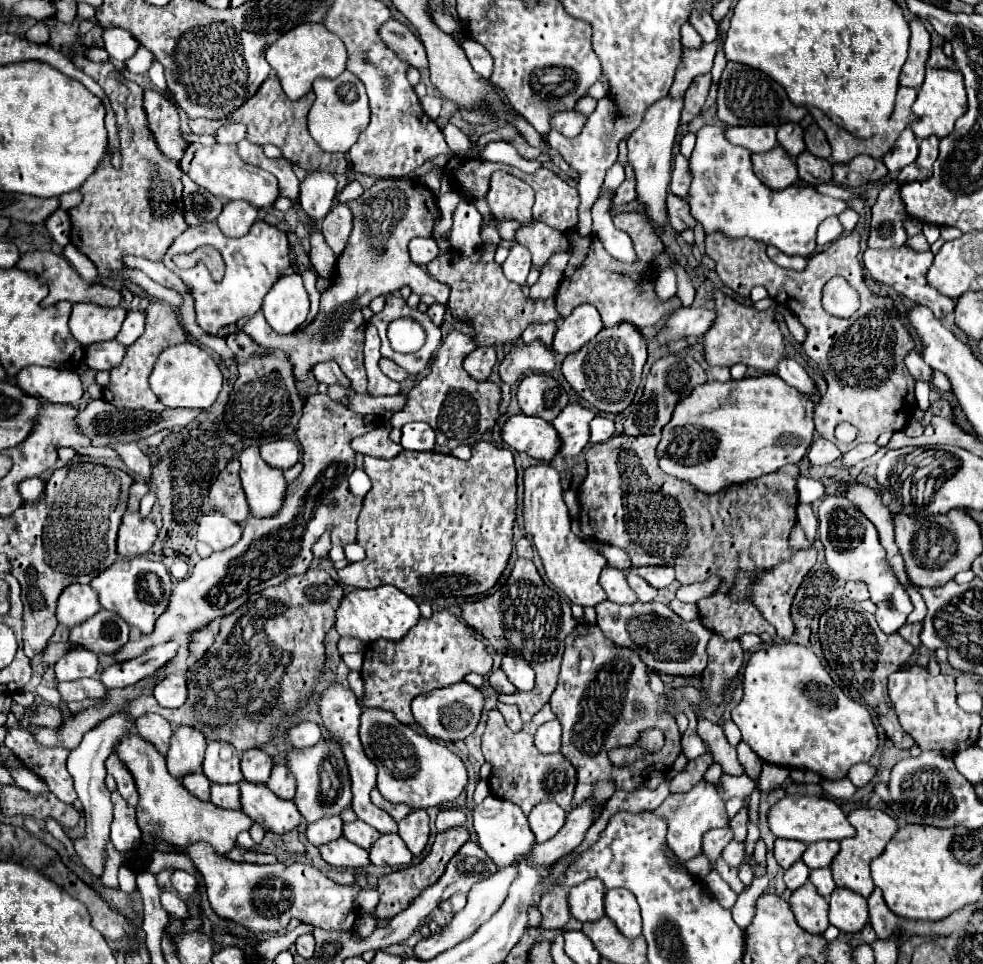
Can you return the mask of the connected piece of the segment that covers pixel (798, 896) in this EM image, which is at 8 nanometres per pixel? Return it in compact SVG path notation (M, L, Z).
M807 882L803 888L795 890L791 894L791 908L795 914L795 920L799 922L799 926L811 934L823 934L829 926L829 918L827 918L827 900L823 896L819 896L819 892L815 890L815 886L811 882Z

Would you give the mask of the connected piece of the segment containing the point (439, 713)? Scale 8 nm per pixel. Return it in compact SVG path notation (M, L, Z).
M461 682L461 684L453 684L447 688L439 688L433 690L429 694L421 694L413 700L413 716L415 722L433 738L437 740L445 740L445 742L457 742L457 740L465 740L475 728L477 722L481 718L481 710L483 710L483 694L479 688Z

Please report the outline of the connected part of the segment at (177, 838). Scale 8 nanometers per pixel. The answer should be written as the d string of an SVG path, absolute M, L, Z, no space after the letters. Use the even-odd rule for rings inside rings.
M139 734L123 738L123 742L115 748L115 754L119 754L119 758L129 768L129 772L135 776L137 782L137 790L139 790L137 822L143 832L143 844L147 852L153 850L151 840L159 836L165 842L173 844L175 848L187 848L187 844L203 840L209 842L217 852L225 854L235 846L237 834L253 826L253 822L243 810L225 810L211 802L197 800L193 794L189 794L181 784L181 780L173 778L167 772L165 758Z

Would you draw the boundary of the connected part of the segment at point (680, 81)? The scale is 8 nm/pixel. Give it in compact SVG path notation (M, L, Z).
M721 36L715 42L703 44L701 48L683 48L683 60L679 62L675 82L669 92L671 96L683 96L697 74L705 74L711 70L719 42L721 42Z

